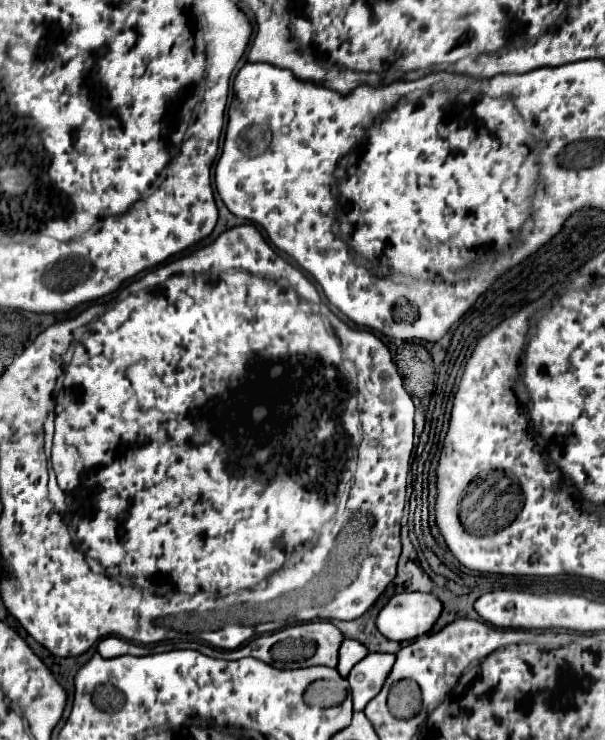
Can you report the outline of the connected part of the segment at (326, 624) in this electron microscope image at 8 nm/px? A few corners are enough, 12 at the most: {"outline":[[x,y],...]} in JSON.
{"outline":[[330,621],[258,635],[224,659],[276,669],[336,667],[342,631]]}

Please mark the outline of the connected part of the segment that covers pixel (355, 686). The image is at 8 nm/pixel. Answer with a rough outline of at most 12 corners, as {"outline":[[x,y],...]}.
{"outline":[[370,653],[348,675],[354,711],[380,693],[394,653]]}

